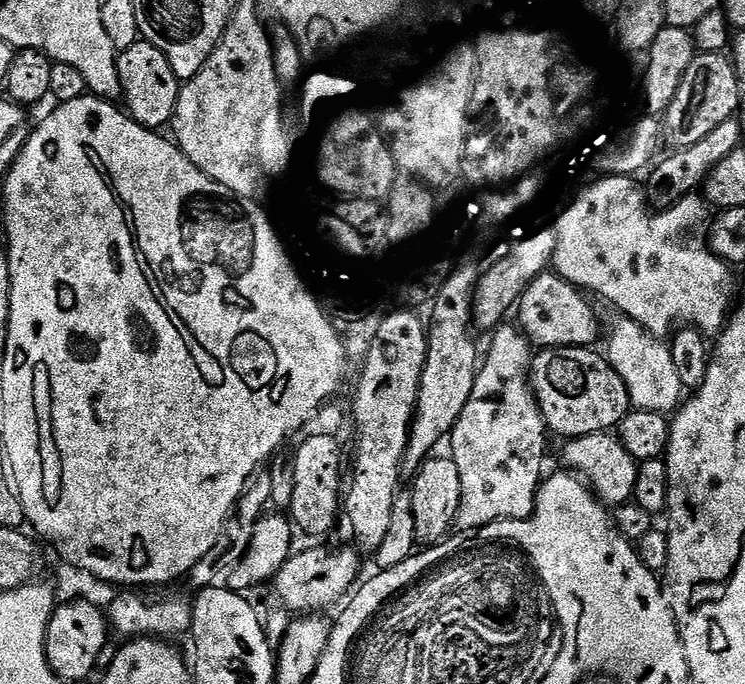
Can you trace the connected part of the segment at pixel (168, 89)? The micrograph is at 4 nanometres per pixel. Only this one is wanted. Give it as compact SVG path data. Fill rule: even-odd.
M141 38L134 46L117 55L116 69L118 82L122 82L122 104L128 115L132 117L132 121L141 128L153 130L160 130L163 124L164 127L171 125L172 117L176 114L176 103L180 97L182 82L174 74L166 54L162 54L162 50L158 50L158 46L154 46L149 40Z

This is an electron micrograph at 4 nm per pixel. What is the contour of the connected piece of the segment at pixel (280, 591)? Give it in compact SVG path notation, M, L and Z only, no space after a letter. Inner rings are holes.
M308 548L289 556L274 581L276 596L285 604L281 605L292 614L324 614L327 608L335 609L361 579L361 553L352 548Z

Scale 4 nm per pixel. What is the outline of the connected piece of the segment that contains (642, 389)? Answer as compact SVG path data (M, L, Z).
M622 316L614 324L606 358L612 368L626 383L633 407L637 411L673 413L683 401L685 386L671 347L659 337L649 334L632 319Z

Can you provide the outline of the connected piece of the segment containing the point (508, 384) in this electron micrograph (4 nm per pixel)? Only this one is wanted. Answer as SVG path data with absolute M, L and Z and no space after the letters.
M512 322L501 324L491 336L492 345L488 348L488 356L486 352L486 359L476 374L472 401L466 410L462 410L450 437L450 456L458 466L458 478L462 478L462 502L458 506L455 527L461 528L464 534L473 534L479 528L499 520L527 520L531 516L536 508L536 494L545 475L544 455L548 452L550 439L548 423L544 420L536 392L532 388L532 341Z

